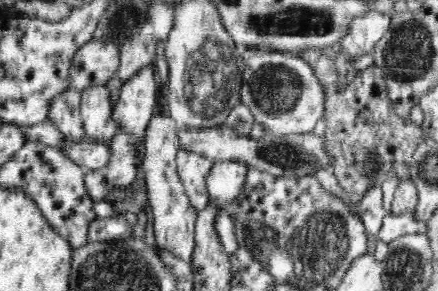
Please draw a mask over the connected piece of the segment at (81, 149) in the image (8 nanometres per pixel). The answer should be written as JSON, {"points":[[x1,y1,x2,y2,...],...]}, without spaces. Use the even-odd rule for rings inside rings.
{"points":[[86,139,80,142,65,140,58,149,73,164,87,171,103,170,111,156,109,146,93,144,93,142,88,142]]}

